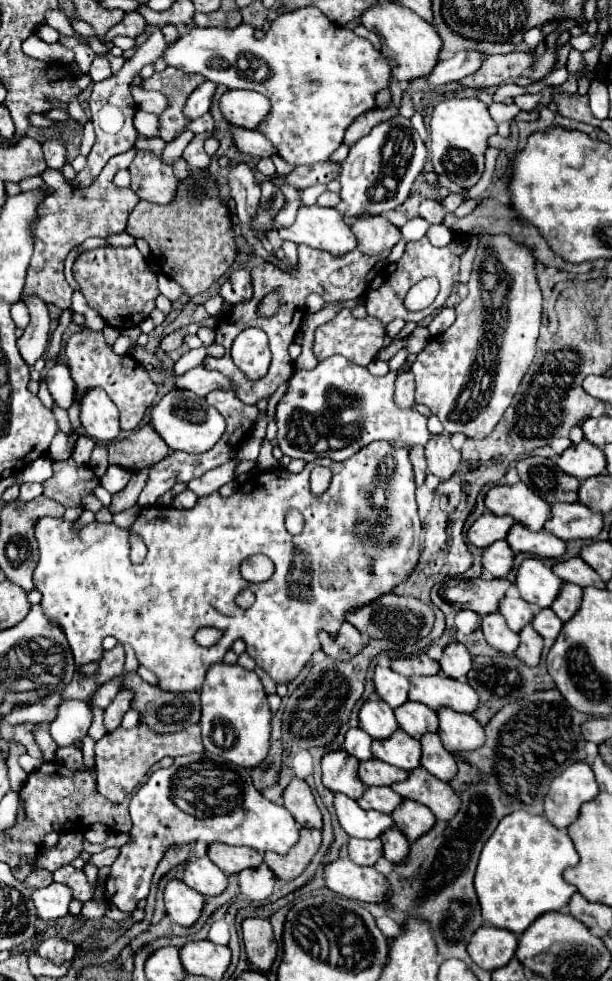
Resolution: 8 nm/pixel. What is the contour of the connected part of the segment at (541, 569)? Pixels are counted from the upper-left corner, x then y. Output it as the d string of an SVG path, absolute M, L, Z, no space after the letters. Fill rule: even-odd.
M527 557L517 569L515 585L527 603L543 609L549 607L559 595L563 581L551 571L551 567L543 565L539 559Z

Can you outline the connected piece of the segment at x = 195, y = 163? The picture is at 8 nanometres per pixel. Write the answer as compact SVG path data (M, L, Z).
M195 135L193 139L191 139L191 143L185 147L185 151L183 151L183 159L191 165L191 167L209 167L209 155L205 153L205 149L203 149L203 141L205 141L205 137L207 135Z

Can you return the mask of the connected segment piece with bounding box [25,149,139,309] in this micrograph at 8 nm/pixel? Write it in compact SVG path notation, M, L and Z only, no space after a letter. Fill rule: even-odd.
M135 149L111 157L89 189L75 189L65 181L61 171L45 169L45 175L41 177L53 189L53 193L39 205L39 221L33 227L35 251L31 257L31 265L27 269L27 283L25 283L27 295L37 295L45 303L53 303L61 309L67 309L71 305L73 289L69 287L63 275L65 257L71 251L71 247L83 243L87 237L107 237L111 233L125 231L127 217L139 203L139 197L130 187L115 187L113 177L117 170L128 168L133 157Z

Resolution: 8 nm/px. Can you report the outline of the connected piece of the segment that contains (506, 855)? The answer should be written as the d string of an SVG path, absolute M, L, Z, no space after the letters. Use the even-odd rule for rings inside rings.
M515 811L507 815L495 829L495 833L489 837L489 841L483 845L477 873L475 873L475 891L481 905L483 921L507 931L513 931L515 935L521 935L541 913L547 911L561 911L571 895L577 891L573 885L565 883L563 869L577 865L579 855L575 851L575 845L567 831L555 829L545 817L541 815L529 815L525 811Z

